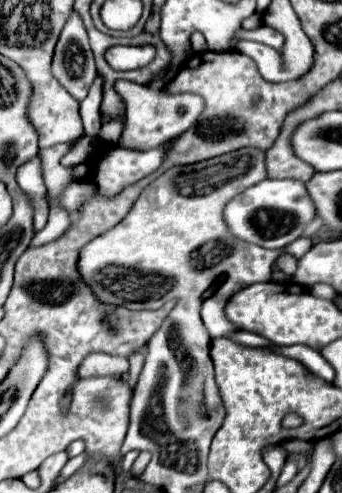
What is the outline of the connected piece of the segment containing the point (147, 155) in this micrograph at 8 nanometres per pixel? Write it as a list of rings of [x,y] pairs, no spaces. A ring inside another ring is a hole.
[[[164,146],[138,152],[126,148],[112,148],[98,164],[98,188],[106,196],[118,194],[132,182],[154,172],[164,158]]]

